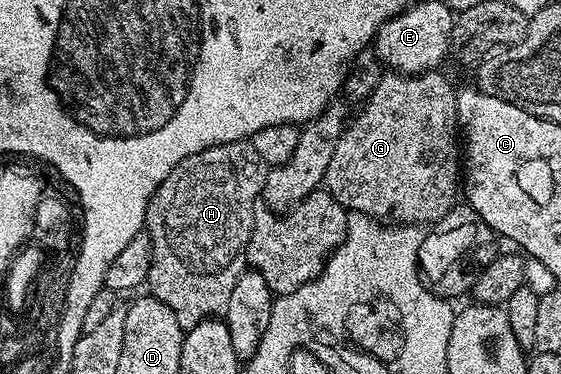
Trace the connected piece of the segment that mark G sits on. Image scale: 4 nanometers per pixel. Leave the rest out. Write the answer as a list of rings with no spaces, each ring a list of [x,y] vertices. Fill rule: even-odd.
[[[388,71],[383,74],[374,87],[374,91],[369,97],[363,98],[360,110],[345,124],[343,133],[338,139],[338,147],[334,147],[334,155],[330,158],[330,167],[326,167],[322,185],[327,193],[330,194],[342,206],[343,209],[352,213],[364,213],[367,217],[381,219],[389,217],[389,222],[403,223],[408,227],[428,227],[437,221],[441,221],[444,216],[457,204],[456,189],[458,193],[458,122],[456,119],[456,95],[457,90],[452,89],[452,85],[443,77],[443,72],[433,71],[431,73],[398,73]]]

